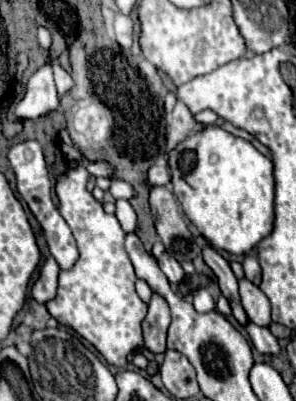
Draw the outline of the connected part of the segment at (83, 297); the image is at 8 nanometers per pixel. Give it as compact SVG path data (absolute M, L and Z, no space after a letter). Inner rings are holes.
M83 166L57 178L55 194L59 200L59 212L67 220L81 256L71 270L59 272L57 296L45 306L59 324L73 328L79 336L91 342L107 364L125 368L127 354L133 346L143 344L141 322L147 314L147 304L143 304L135 292L137 276L123 246L125 232L119 220L109 216L103 210L103 204L87 190L87 180L89 172Z

